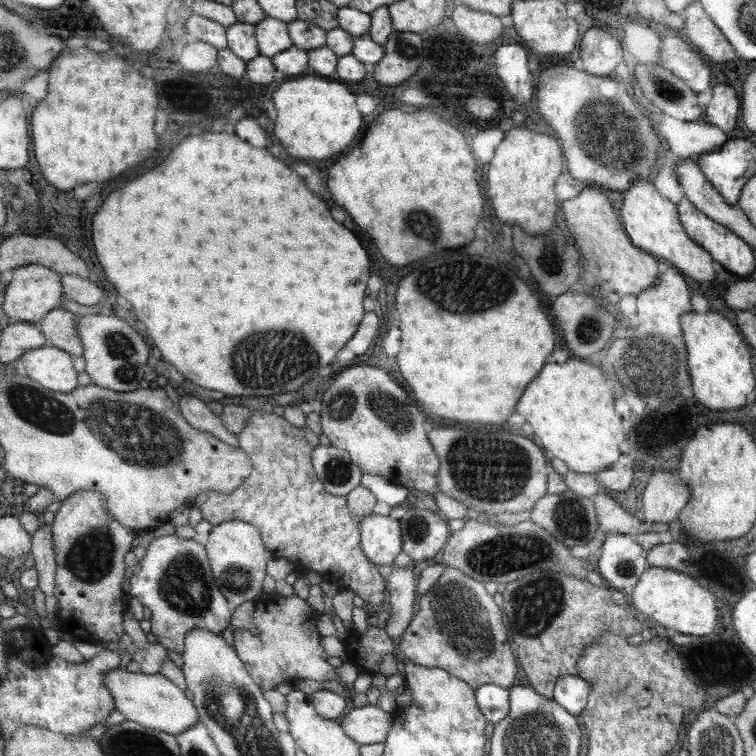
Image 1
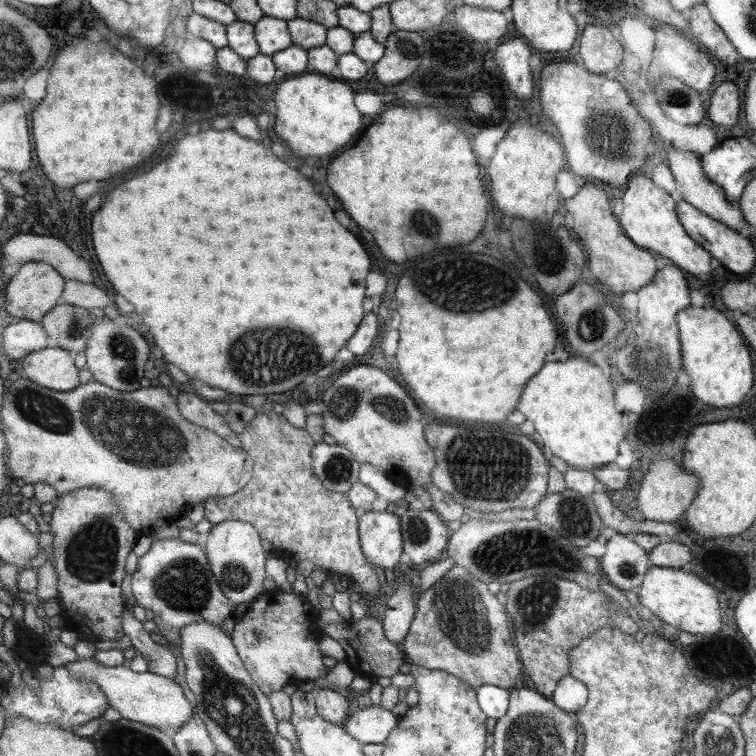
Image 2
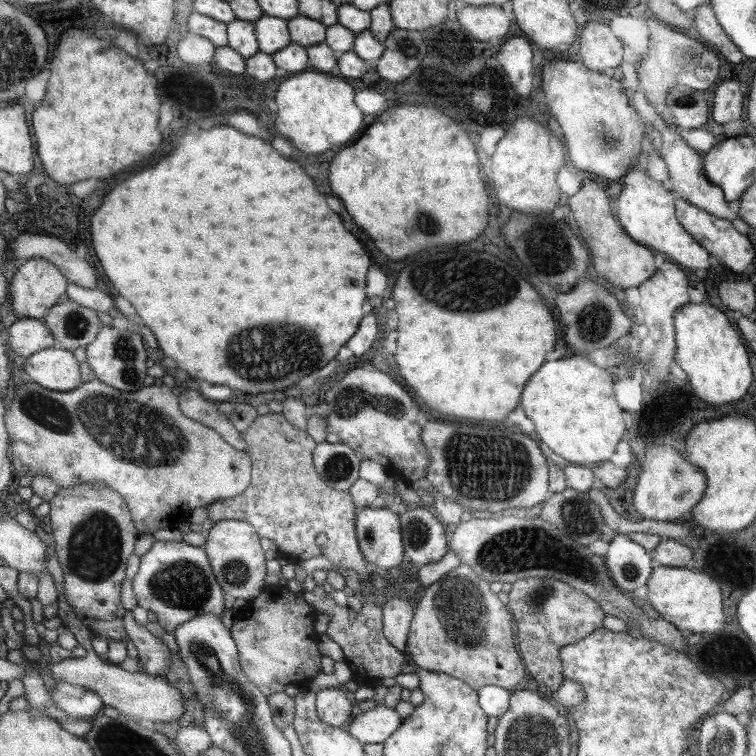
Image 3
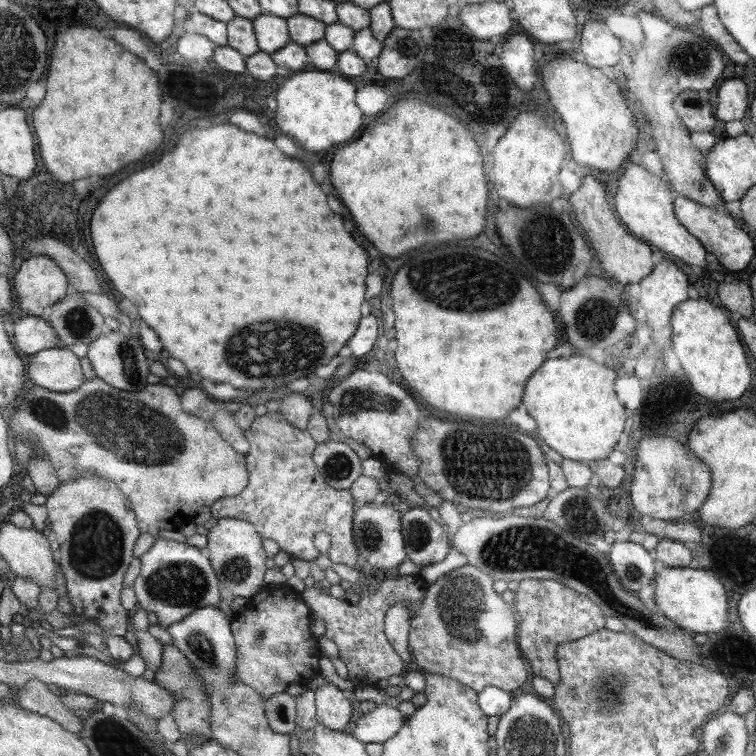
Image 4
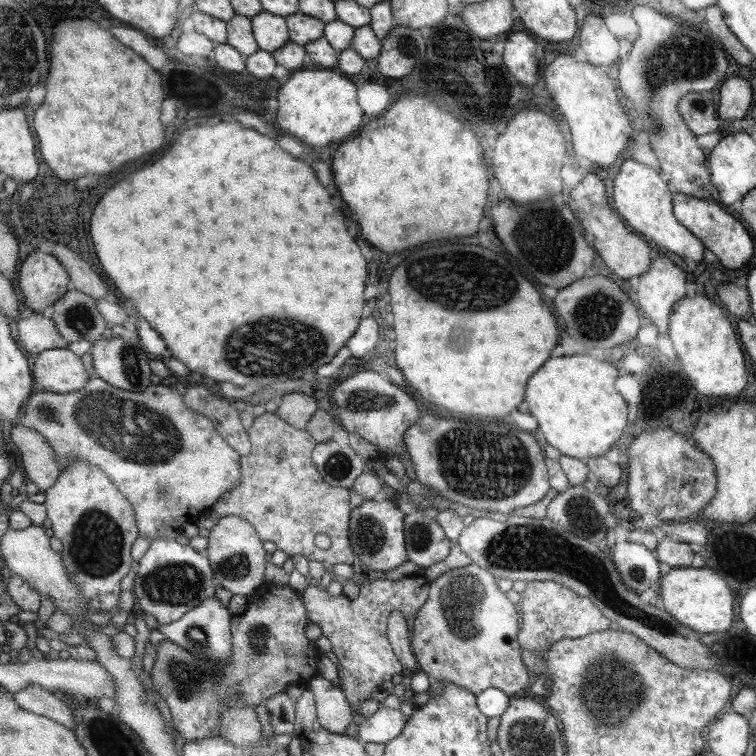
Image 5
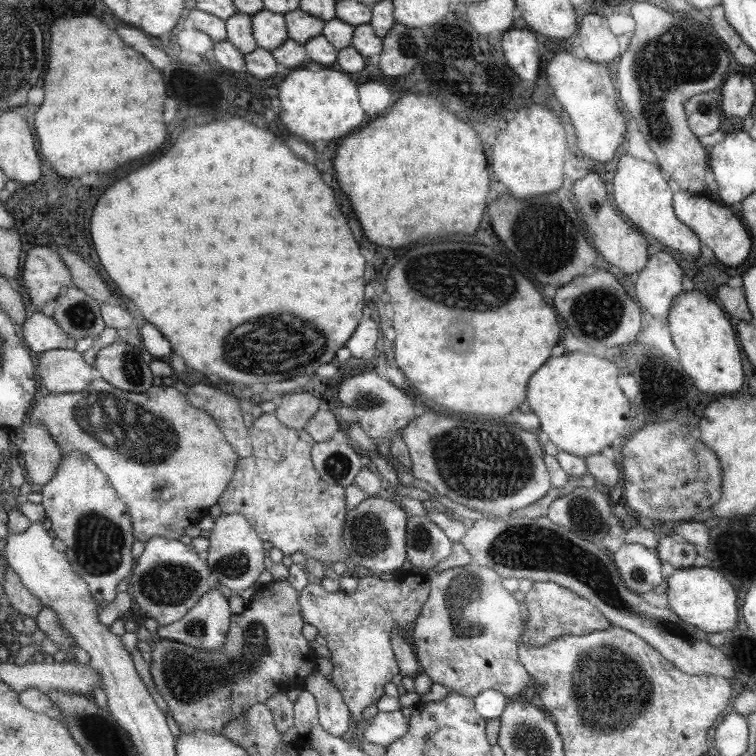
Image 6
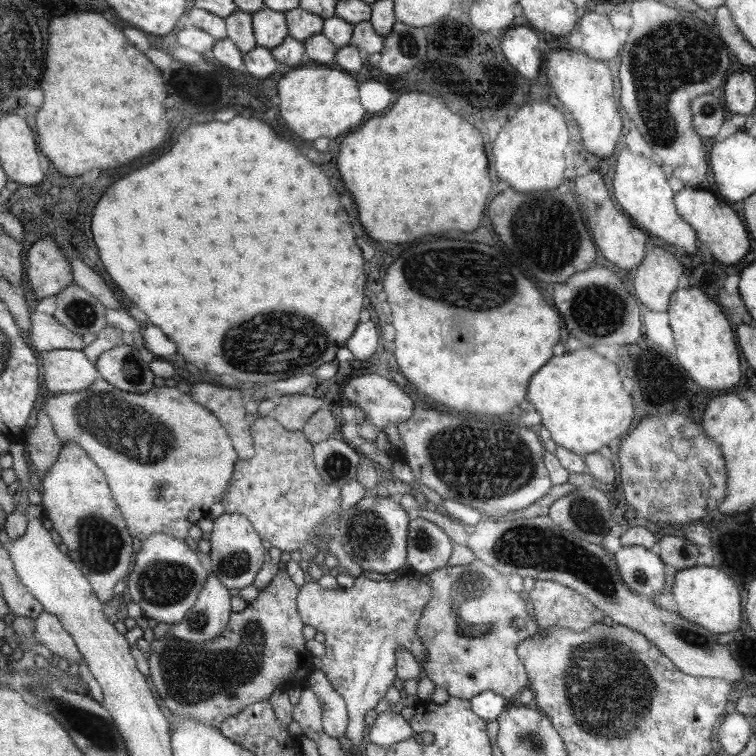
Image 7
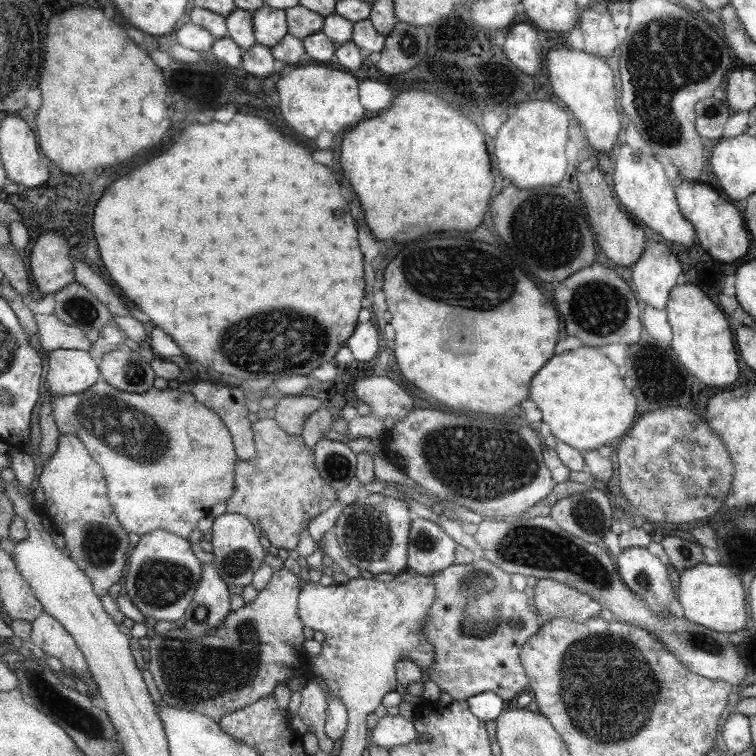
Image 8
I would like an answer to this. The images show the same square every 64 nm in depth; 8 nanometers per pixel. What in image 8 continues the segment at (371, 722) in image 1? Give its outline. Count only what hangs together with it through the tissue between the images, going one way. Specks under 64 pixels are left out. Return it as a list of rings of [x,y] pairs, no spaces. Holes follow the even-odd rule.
[[[386,714],[372,731],[372,742],[385,749],[404,746],[416,740],[418,732],[413,721],[402,715]]]

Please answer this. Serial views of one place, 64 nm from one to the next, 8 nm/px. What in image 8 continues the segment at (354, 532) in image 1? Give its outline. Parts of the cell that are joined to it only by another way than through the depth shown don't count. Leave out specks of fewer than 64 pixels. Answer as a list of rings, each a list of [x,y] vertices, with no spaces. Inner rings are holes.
[[[274,418],[252,424],[256,456],[236,464],[236,491],[226,503],[227,513],[240,514],[266,534],[272,549],[295,550],[303,529],[318,514],[328,510],[337,499],[337,491],[314,468],[314,454],[301,436],[280,429]]]

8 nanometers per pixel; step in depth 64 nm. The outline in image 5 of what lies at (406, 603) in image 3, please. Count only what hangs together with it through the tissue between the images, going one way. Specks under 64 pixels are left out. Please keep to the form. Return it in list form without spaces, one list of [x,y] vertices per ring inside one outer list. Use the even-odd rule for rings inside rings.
[[[393,612],[389,617],[388,636],[390,636],[391,647],[403,664],[405,674],[413,673],[418,668],[418,661],[412,650],[406,618],[401,612]]]

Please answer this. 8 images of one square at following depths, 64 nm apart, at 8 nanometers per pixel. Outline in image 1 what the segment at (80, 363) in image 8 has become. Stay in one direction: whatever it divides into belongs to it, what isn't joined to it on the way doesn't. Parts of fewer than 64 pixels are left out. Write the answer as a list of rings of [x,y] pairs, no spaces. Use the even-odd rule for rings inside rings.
[[[45,345],[27,352],[18,368],[45,388],[70,394],[81,386],[81,373],[74,366],[75,358],[67,350]]]

